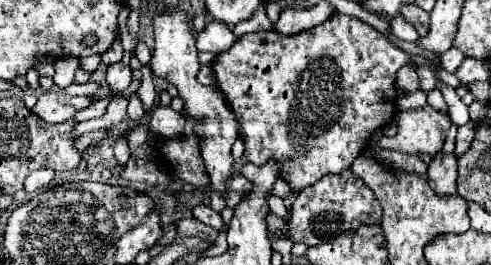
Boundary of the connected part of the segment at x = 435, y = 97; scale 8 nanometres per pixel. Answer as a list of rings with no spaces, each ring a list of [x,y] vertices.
[[[432,89],[428,93],[428,105],[434,107],[436,111],[442,111],[442,113],[448,111],[448,105],[446,105],[446,101],[444,101],[444,97],[442,97],[442,93],[438,89]]]

